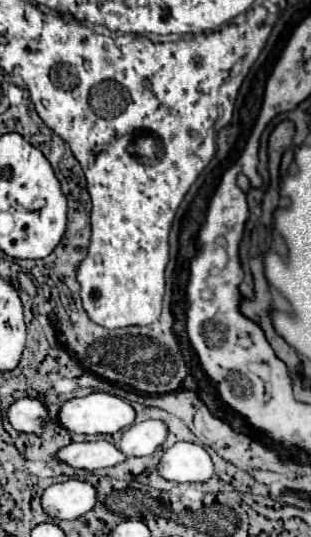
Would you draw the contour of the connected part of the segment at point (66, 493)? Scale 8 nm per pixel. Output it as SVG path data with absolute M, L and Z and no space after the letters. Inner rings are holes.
M65 480L41 494L41 506L53 520L75 520L95 506L97 490L81 480Z

